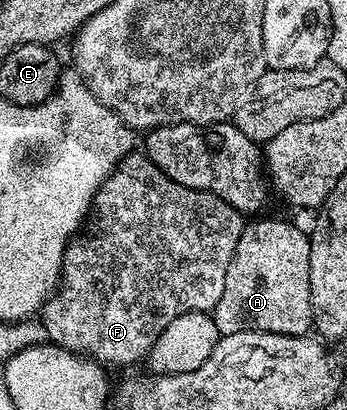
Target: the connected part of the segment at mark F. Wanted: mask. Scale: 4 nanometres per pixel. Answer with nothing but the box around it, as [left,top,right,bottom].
[42,151,246,366]

